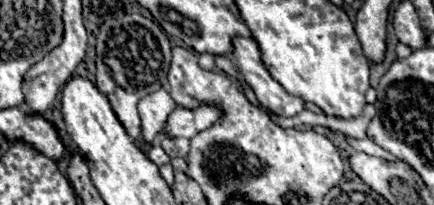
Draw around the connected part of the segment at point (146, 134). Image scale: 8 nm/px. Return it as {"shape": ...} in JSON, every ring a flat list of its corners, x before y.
{"shape":[[164,87,146,95,138,103,138,113,140,113,140,119,142,119,142,141,144,143,152,143,158,137,158,133,164,127,164,119,174,109,176,109,176,103]]}

